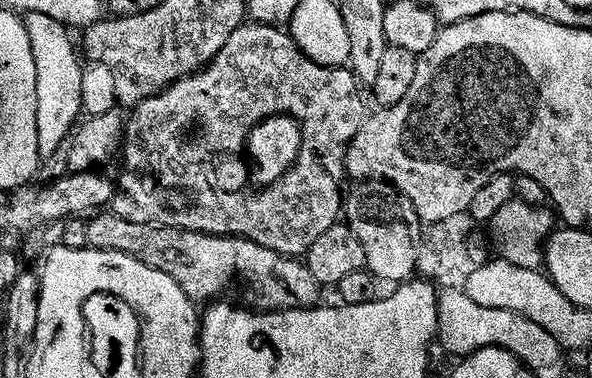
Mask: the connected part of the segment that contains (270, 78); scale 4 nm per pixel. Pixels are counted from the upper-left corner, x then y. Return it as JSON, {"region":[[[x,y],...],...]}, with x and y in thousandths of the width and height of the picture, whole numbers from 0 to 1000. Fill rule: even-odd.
{"region":[[[414,58],[407,63],[402,79],[395,79],[395,90],[389,90],[389,111],[382,111],[382,122],[375,122],[372,140],[353,164],[350,180],[338,183],[336,190],[314,204],[313,212],[304,212],[297,222],[289,222],[287,230],[269,243],[265,254],[255,254],[247,270],[240,270],[233,283],[221,288],[213,317],[206,389],[209,458],[199,466],[196,511],[186,542],[188,558],[194,561],[199,577],[213,577],[213,587],[294,598],[307,608],[340,614],[356,624],[405,624],[410,635],[436,640],[436,651],[449,651],[449,661],[463,661],[478,677],[512,680],[524,661],[524,651],[530,651],[530,640],[537,640],[537,630],[544,630],[544,619],[551,619],[551,608],[563,603],[576,579],[578,542],[584,529],[581,476],[584,479],[588,389],[595,381],[595,368],[608,352],[608,336],[615,331],[618,315],[615,254],[608,241],[611,241],[611,225],[595,188],[586,177],[552,180],[551,175],[537,175],[537,164],[517,153],[517,143],[495,111],[492,93],[478,71]],[[454,307],[492,307],[507,328],[507,352],[510,354],[507,413],[500,421],[500,437],[470,484],[454,487],[441,505],[446,511],[439,519],[439,540],[432,529],[426,529],[419,540],[416,521],[392,516],[412,497],[410,466],[416,466],[416,434],[409,415],[416,402],[419,360]]]}

